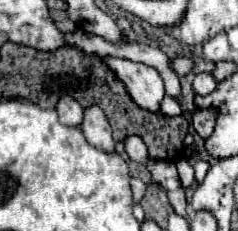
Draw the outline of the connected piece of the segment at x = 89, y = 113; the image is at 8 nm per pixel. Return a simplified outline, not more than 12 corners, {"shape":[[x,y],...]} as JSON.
{"shape":[[100,107],[84,109],[86,141],[114,153],[114,139]]}

